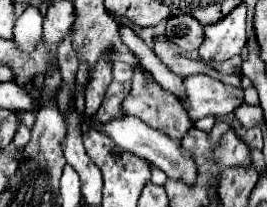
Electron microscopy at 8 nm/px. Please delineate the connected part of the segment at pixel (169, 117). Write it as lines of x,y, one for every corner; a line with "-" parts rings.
134,69
134,75
132,75
132,91
122,101
122,113
124,115
136,115
136,117
140,117
150,127
166,133
174,141
182,141
182,137
192,127
192,121
188,119
186,111
178,103
178,99
174,99
174,95
170,95
164,87
160,87
158,81
150,73
142,73
142,69

